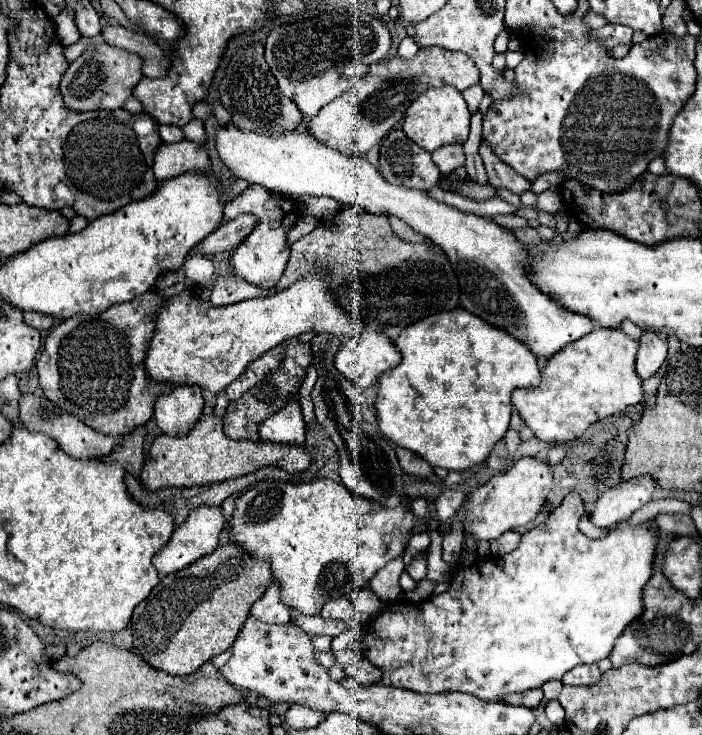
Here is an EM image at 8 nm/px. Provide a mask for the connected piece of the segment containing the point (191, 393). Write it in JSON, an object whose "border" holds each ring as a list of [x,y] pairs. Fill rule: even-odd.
{"border":[[[177,386],[169,394],[157,396],[155,420],[165,434],[183,434],[201,416],[203,396],[199,386]]]}

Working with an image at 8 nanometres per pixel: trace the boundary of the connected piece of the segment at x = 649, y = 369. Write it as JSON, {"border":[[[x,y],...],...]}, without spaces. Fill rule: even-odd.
{"border":[[[643,332],[637,352],[637,374],[641,380],[651,378],[667,358],[667,340],[657,332]]]}

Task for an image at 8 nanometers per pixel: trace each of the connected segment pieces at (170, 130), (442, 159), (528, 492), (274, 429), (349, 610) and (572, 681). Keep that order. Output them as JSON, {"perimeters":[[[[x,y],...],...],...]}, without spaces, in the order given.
{"perimeters":[[[[161,124],[159,126],[159,134],[161,134],[163,142],[179,142],[179,140],[183,140],[181,128],[173,126],[173,124]]],[[[453,144],[451,146],[443,146],[431,156],[433,156],[433,162],[437,164],[437,168],[441,170],[443,176],[451,174],[453,170],[457,170],[459,166],[465,164],[465,156],[463,156],[461,144],[457,144],[457,146],[453,146]]],[[[535,456],[519,458],[507,472],[493,476],[489,482],[473,490],[467,500],[467,520],[465,532],[473,534],[477,540],[495,540],[507,530],[517,530],[541,512],[547,494],[553,484],[553,470],[547,460]]],[[[297,392],[289,396],[287,404],[281,410],[273,412],[259,424],[259,436],[281,444],[305,442],[305,422],[303,422],[303,412]]],[[[335,598],[335,600],[329,600],[327,604],[323,604],[321,608],[321,614],[323,618],[331,618],[331,620],[343,620],[343,622],[349,622],[355,618],[355,608],[353,604],[349,602],[349,598]]],[[[591,664],[591,666],[575,666],[571,672],[567,672],[563,676],[563,684],[569,684],[569,686],[589,686],[589,684],[597,684],[599,678],[601,678],[601,670],[597,664]]]]}

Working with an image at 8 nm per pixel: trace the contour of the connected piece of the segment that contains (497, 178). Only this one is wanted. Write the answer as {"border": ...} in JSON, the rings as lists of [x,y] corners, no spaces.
{"border":[[[481,144],[479,154],[483,156],[485,170],[487,170],[487,176],[489,176],[489,184],[491,186],[495,186],[495,188],[507,188],[507,190],[511,190],[517,196],[521,196],[523,192],[531,190],[531,182],[527,178],[519,176],[507,164],[503,164],[485,144]]]}

